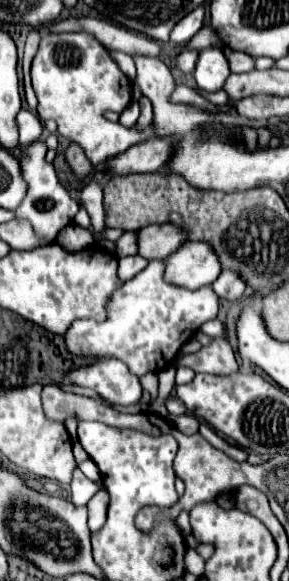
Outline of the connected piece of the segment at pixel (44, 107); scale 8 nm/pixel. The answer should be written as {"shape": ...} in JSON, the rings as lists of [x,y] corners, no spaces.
{"shape":[[[63,32],[43,34],[39,50],[31,64],[33,90],[39,106],[37,114],[41,120],[55,120],[59,136],[83,148],[85,156],[93,166],[99,166],[109,156],[115,156],[147,138],[153,136],[153,126],[145,130],[127,128],[119,122],[104,117],[105,110],[121,114],[131,102],[131,80],[111,60],[107,48],[87,32]]]}

